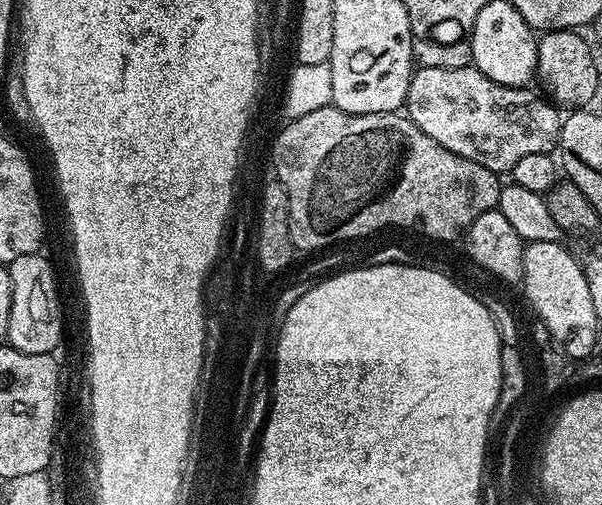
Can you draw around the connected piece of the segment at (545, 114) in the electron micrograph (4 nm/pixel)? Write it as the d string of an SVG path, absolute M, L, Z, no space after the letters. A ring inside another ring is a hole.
M473 65L460 69L417 68L410 77L404 114L414 122L416 129L428 133L428 137L432 137L436 145L444 145L444 149L468 161L476 161L484 165L484 169L510 173L513 172L516 161L532 153L551 154L558 146L563 116L549 98L537 91L538 96L530 90L529 86L500 85L492 81L492 77L480 73Z

